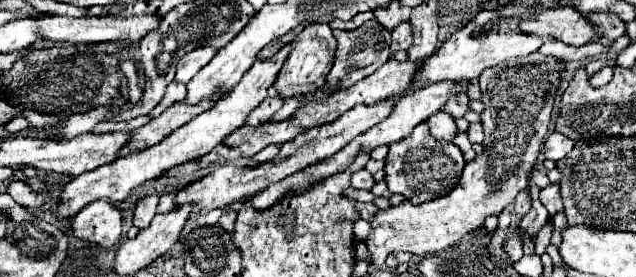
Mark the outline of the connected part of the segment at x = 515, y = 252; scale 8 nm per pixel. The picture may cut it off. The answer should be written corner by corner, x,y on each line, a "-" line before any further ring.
506,239
504,251
510,255
512,261
520,261
522,259
522,239

